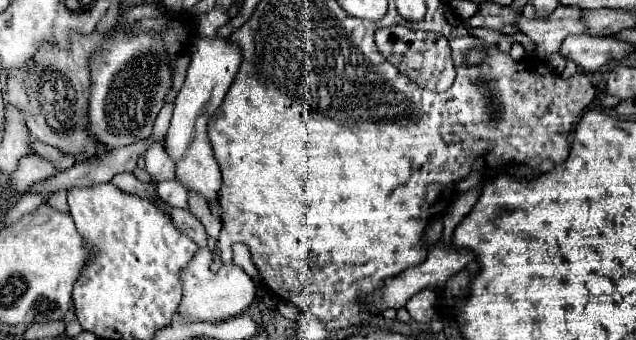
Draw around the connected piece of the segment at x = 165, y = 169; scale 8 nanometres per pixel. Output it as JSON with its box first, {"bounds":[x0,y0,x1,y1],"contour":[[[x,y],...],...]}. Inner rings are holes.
{"bounds":[144,143,176,181],"contour":[[[160,143],[150,145],[150,149],[144,155],[146,159],[146,171],[156,179],[156,181],[166,181],[166,179],[174,179],[176,167],[174,161],[164,153]]]}

